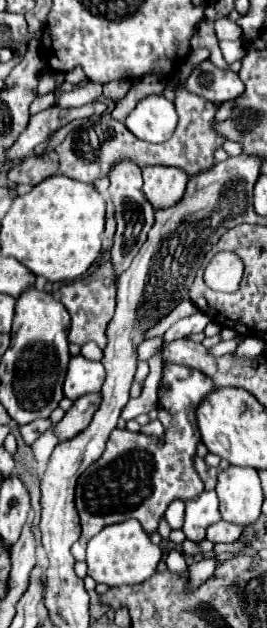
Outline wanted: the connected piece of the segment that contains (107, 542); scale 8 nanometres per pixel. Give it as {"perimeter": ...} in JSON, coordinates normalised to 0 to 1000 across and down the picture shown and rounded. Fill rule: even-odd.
{"perimeter":[[[468,828],[446,834],[416,834],[386,841],[371,850],[356,850],[326,866],[326,901],[333,917],[363,930],[423,933],[498,933],[536,930],[558,924],[588,908],[588,898],[603,892],[603,873],[558,860],[558,854],[536,847],[528,834],[513,828]]]}

